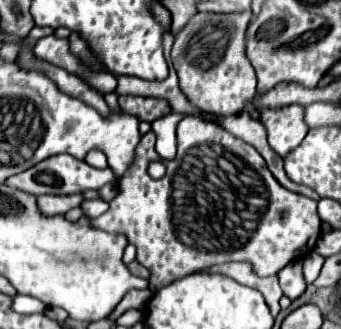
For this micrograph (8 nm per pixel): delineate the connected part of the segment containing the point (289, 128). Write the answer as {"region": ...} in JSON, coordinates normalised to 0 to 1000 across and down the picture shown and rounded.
{"region":[[[836,319],[812,331],[765,325],[754,337],[760,337],[760,368],[783,392],[783,429],[795,453],[824,477],[836,477],[853,453],[865,453],[906,398],[889,362],[894,350],[889,319]]]}

